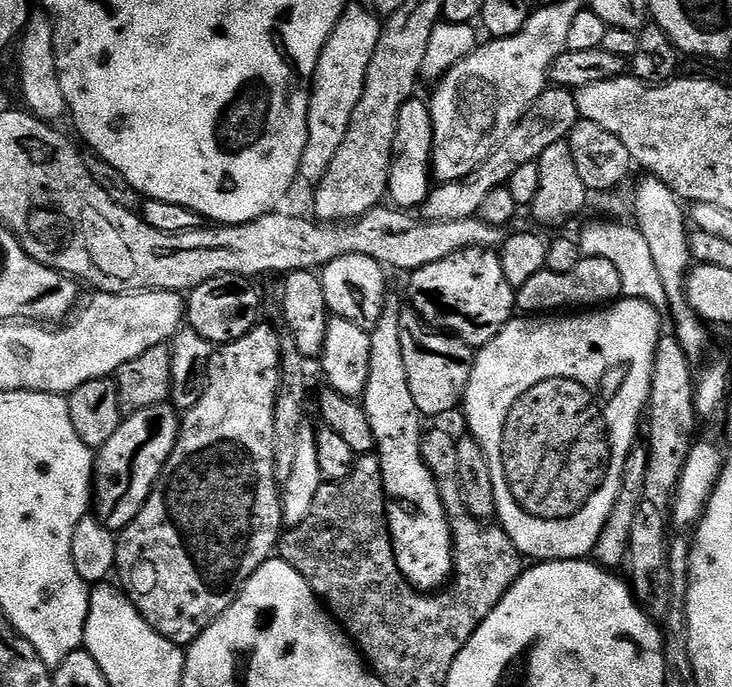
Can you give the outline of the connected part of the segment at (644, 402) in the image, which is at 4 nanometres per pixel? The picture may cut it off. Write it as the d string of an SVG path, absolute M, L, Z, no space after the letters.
M621 298L603 310L584 310L579 314L548 314L543 318L520 318L524 320L513 318L490 343L475 353L470 382L464 391L462 413L464 412L464 420L476 439L473 441L484 451L484 457L490 466L490 482L494 486L496 503L495 519L525 557L533 556L533 561L536 562L578 560L587 557L598 542L598 534L602 534L602 526L606 526L606 518L610 518L610 510L614 510L614 502L620 493L624 463L638 440L636 427L639 424L641 427L642 417L648 407L656 347L662 335L660 318L661 313L654 305L642 299L627 298Z

